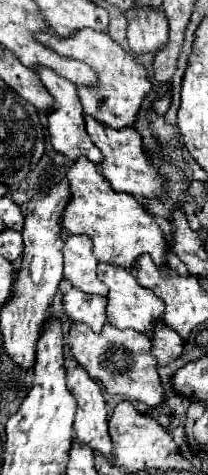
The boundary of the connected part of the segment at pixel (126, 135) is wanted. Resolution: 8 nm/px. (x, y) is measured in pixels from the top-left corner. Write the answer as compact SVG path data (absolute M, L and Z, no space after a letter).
M85 116L85 128L87 128L87 134L89 134L91 142L103 154L103 160L99 164L101 174L107 178L107 182L115 190L127 192L127 194L133 194L133 196L145 196L145 198L151 198L151 196L159 194L163 180L151 168L151 162L149 162L149 158L145 156L145 152L141 148L141 138L133 128L115 130L115 128L105 126L103 122L93 120L93 116Z

